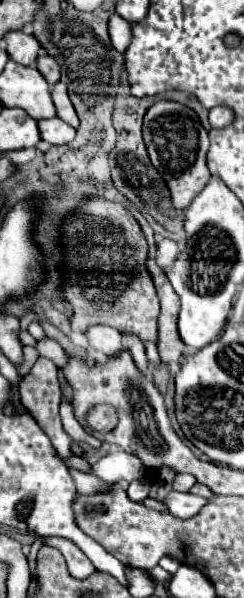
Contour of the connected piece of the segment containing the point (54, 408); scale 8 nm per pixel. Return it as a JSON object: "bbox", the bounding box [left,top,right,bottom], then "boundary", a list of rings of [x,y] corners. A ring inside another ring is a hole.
{"bbox":[20,357,70,457],"boundary":[[[40,357],[32,371],[20,383],[20,399],[26,409],[38,419],[38,425],[50,437],[58,455],[66,457],[66,449],[70,449],[70,435],[62,429],[58,407],[60,407],[60,385],[58,385],[58,367]]]}

